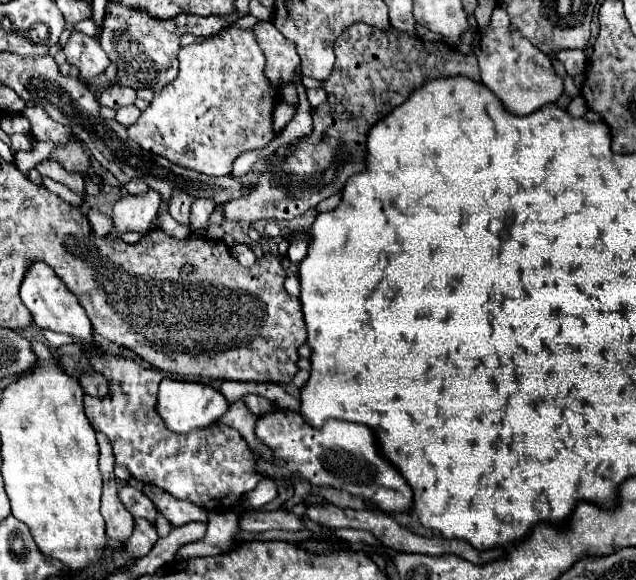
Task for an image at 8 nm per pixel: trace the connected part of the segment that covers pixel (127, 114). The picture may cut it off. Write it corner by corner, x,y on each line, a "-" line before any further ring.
125,105
125,107
119,107
119,109
117,109
115,119
117,119
119,123
123,123
125,127
129,127
131,123
135,123
135,121
139,119
139,115
141,115
141,111
139,111
137,105

